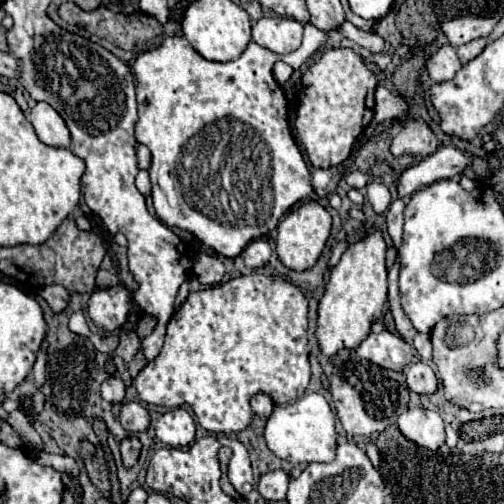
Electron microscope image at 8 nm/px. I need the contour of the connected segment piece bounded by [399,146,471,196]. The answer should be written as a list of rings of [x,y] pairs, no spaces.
[[[443,146],[435,154],[423,158],[417,166],[407,168],[399,178],[399,196],[411,196],[423,186],[429,186],[437,180],[453,178],[455,174],[463,174],[463,170],[471,164],[471,156],[459,152],[453,146]]]

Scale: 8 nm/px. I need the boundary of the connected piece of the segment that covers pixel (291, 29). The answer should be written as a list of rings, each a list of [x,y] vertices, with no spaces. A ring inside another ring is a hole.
[[[261,18],[253,22],[253,40],[273,50],[275,54],[287,54],[301,46],[303,38],[303,24],[293,18]]]

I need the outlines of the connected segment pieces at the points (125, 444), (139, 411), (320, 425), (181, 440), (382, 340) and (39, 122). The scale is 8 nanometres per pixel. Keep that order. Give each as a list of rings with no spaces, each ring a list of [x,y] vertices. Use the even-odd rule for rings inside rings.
[[[135,436],[121,440],[121,458],[123,458],[125,468],[131,468],[131,466],[137,464],[139,452],[141,452],[141,442]]]
[[[125,402],[119,412],[121,426],[127,432],[143,432],[149,428],[149,412],[139,402]]]
[[[307,394],[285,406],[275,406],[265,426],[265,440],[271,452],[293,464],[309,462],[333,462],[337,448],[335,416],[329,402],[321,394]]]
[[[173,408],[159,416],[155,422],[155,434],[161,442],[173,448],[189,446],[195,440],[195,422],[187,410]]]
[[[391,332],[369,334],[359,344],[357,354],[389,370],[403,370],[415,358],[413,346],[407,344],[399,334],[391,334]]]
[[[37,102],[29,112],[29,122],[35,128],[35,134],[41,142],[49,146],[69,148],[71,136],[65,120],[59,116],[57,110],[53,110],[47,102]]]

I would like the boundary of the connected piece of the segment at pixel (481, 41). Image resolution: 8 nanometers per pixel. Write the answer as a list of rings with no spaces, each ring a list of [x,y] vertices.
[[[475,38],[463,46],[457,48],[457,54],[459,54],[459,60],[465,64],[469,60],[473,60],[475,56],[479,56],[483,52],[483,48],[487,46],[487,38]]]

